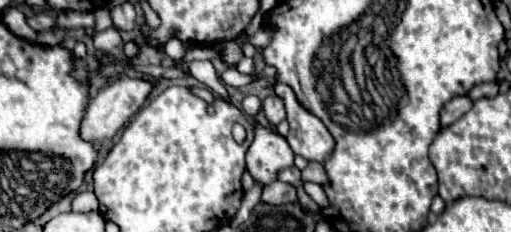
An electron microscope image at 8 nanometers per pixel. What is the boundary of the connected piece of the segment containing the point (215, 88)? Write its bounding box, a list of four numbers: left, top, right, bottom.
[188,60,230,102]

